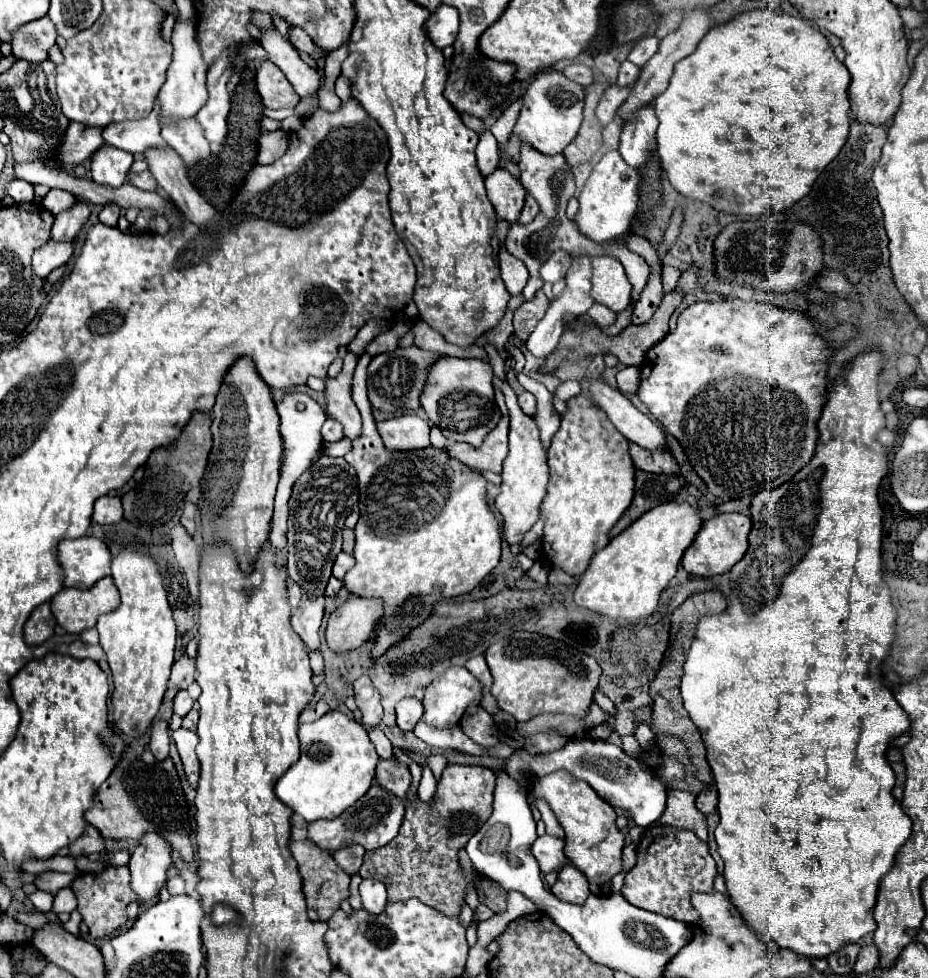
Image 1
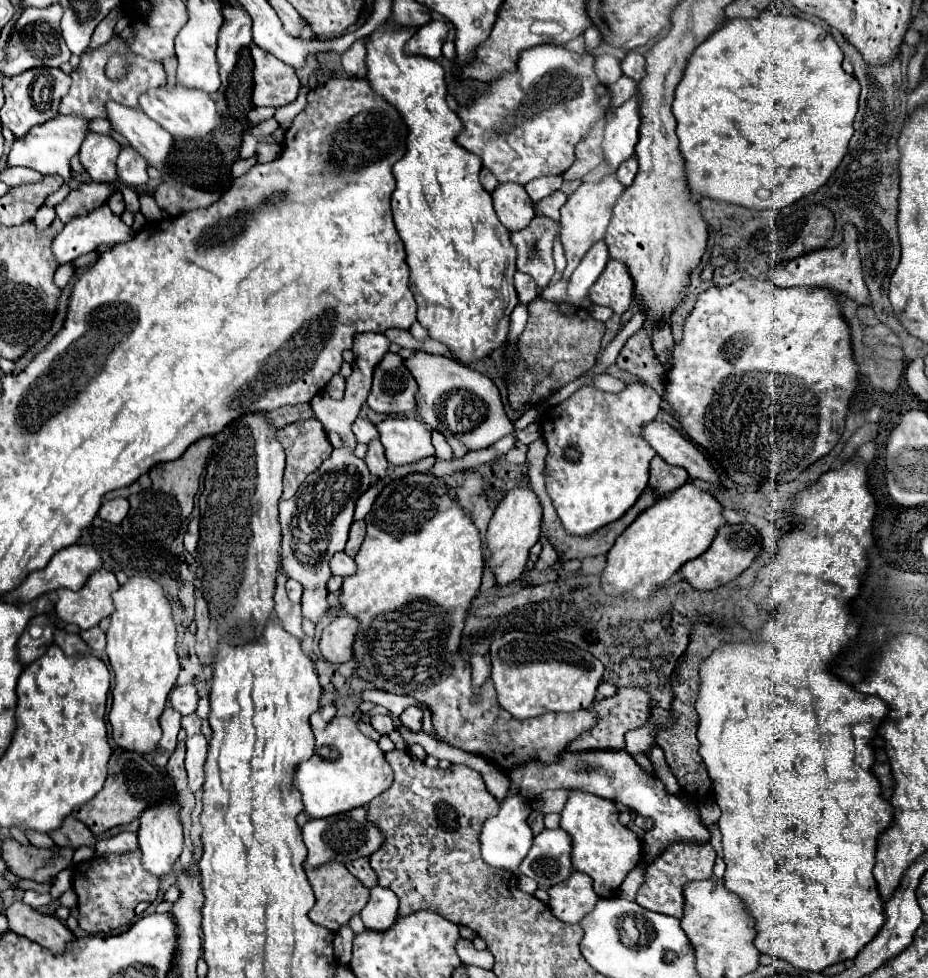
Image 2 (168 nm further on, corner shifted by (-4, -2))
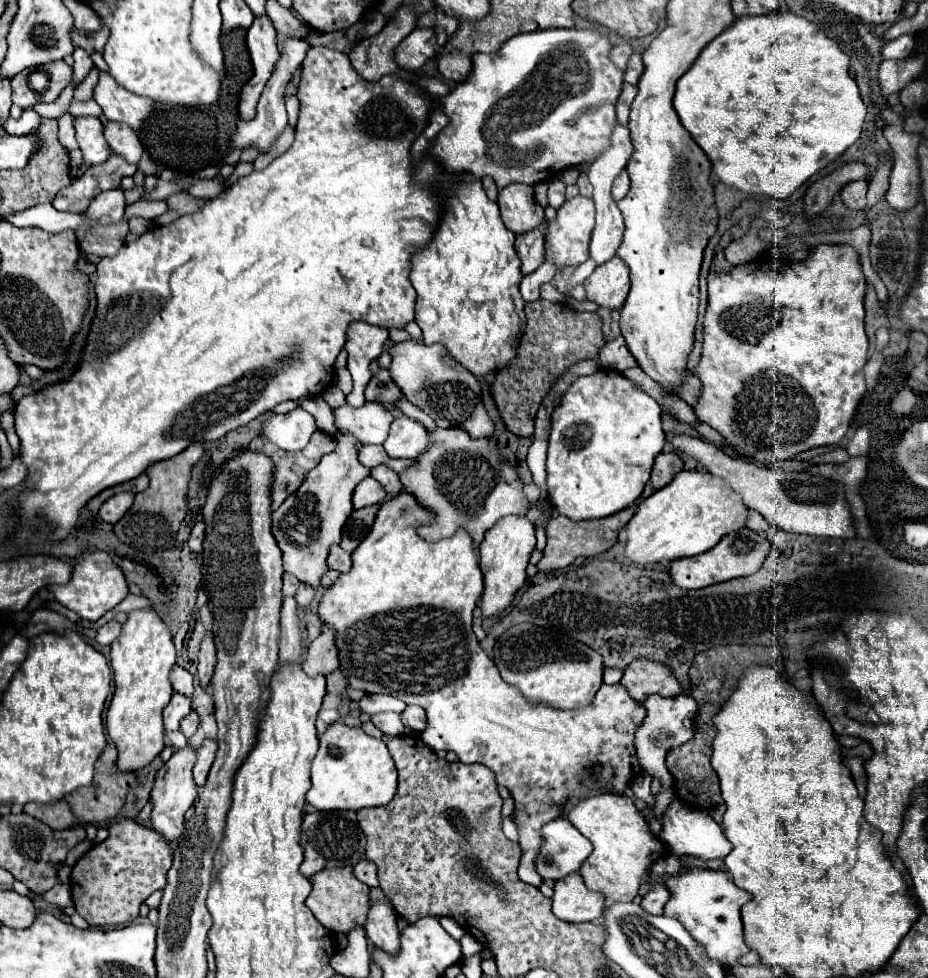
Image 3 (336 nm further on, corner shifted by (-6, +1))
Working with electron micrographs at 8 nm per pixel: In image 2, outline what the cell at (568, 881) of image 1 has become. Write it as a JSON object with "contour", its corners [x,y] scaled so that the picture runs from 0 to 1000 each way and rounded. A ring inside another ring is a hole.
{"contour":[[[619,891],[614,899],[593,907],[593,931],[608,944],[625,944],[644,923],[644,915],[638,909],[636,897]]]}

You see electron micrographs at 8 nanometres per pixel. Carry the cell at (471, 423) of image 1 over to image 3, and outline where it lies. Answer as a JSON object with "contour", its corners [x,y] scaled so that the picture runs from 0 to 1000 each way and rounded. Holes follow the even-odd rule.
{"contour":[[[448,348],[431,350],[420,356],[422,372],[420,384],[433,397],[438,409],[459,421],[472,438],[498,438],[509,448],[528,448],[532,444],[532,429],[526,425],[519,411],[519,397],[502,376],[489,370],[474,352],[459,354]]]}

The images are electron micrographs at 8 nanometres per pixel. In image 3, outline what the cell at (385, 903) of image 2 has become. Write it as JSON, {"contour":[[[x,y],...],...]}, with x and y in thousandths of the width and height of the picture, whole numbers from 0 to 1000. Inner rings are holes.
{"contour":[[[418,920],[401,922],[392,951],[403,967],[420,975],[427,975],[431,971],[431,953],[427,947],[427,935]]]}

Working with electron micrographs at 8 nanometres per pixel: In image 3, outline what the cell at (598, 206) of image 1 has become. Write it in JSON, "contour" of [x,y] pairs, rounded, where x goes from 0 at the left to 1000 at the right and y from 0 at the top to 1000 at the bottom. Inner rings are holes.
{"contour":[[[619,200],[610,204],[601,213],[601,221],[597,227],[591,227],[591,241],[588,241],[588,266],[599,268],[601,274],[606,272],[623,272],[634,266],[634,249],[636,239],[640,235],[640,207],[636,200]]]}

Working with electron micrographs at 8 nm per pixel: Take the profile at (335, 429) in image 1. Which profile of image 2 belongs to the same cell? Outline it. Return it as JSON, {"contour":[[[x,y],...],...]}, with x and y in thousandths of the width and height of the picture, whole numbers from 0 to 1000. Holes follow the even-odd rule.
{"contour":[[[386,426],[386,430],[381,430],[379,441],[381,441],[386,453],[399,453],[401,449],[407,449],[409,447],[405,435],[401,435],[397,428],[390,428],[390,426]]]}

